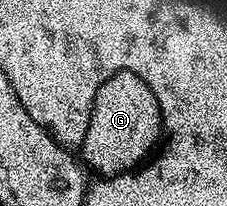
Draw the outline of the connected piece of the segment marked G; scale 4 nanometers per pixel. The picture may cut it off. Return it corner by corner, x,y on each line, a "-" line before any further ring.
118,71
96,92
80,152
84,154
83,161
94,168
97,175
115,176
133,171
143,163
159,143
161,133
162,111
152,88
132,71

